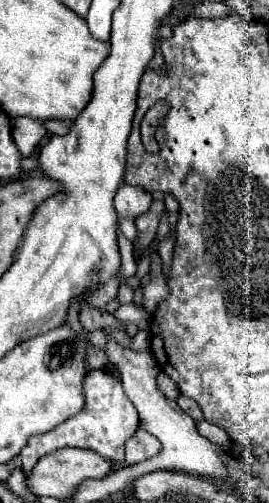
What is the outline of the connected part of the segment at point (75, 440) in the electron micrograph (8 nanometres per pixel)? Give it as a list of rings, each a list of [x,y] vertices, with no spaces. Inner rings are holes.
[[[95,369],[87,375],[85,379],[85,409],[77,413],[75,417],[67,419],[59,427],[55,427],[51,433],[43,433],[27,441],[27,445],[21,449],[19,457],[23,463],[23,471],[31,471],[33,465],[43,457],[49,455],[61,447],[83,447],[83,449],[93,449],[95,453],[107,457],[109,461],[121,463],[125,455],[125,441],[135,435],[139,429],[139,415],[135,411],[135,405],[127,399],[123,393],[121,379],[109,371]]]

